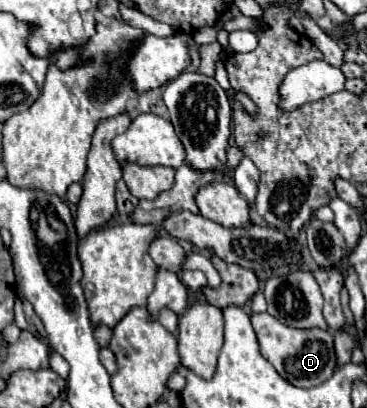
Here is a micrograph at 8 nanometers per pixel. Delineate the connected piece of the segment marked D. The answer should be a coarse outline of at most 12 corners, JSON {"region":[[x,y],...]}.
{"region":[[251,315],[261,355],[295,387],[337,369],[333,335]]}

